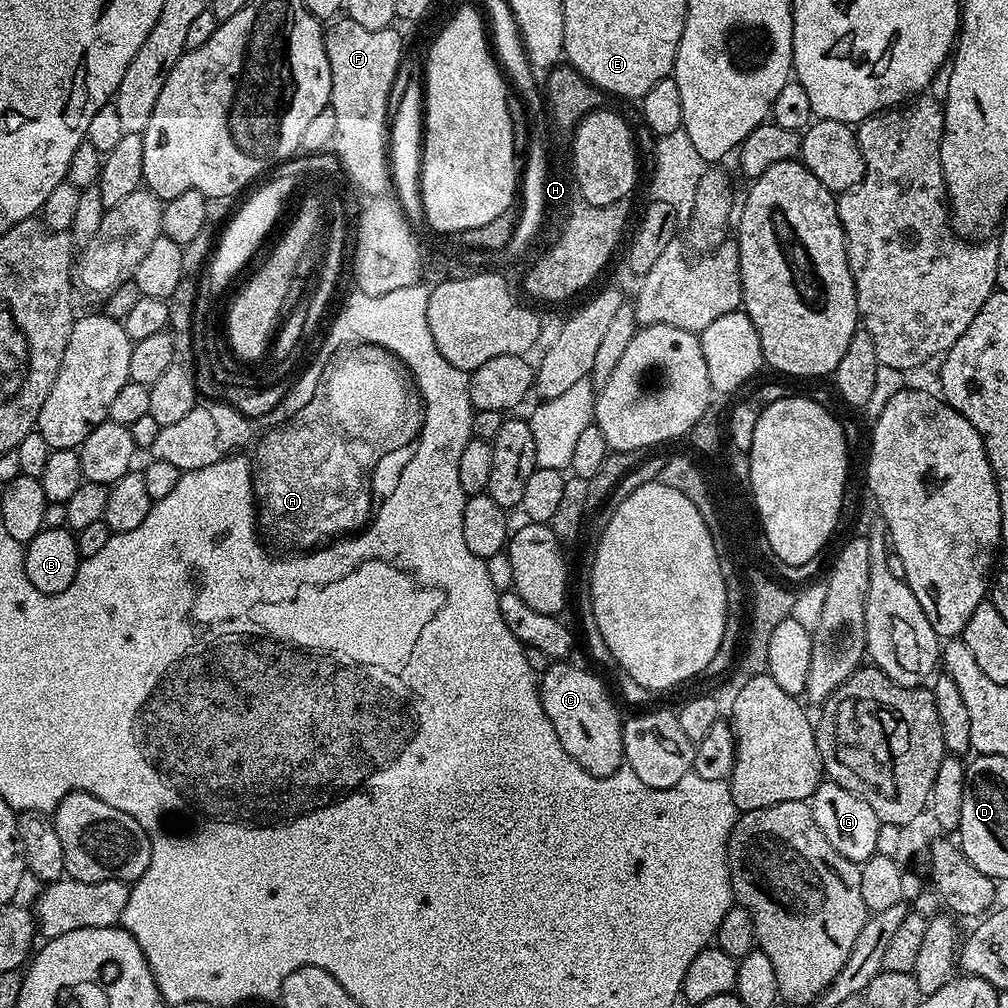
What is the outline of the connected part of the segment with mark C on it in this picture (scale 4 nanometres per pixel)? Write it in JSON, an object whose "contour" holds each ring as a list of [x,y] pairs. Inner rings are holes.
{"contour":[[[552,662],[539,677],[542,710],[562,742],[562,750],[595,776],[609,776],[624,764],[624,726],[608,688],[592,672],[572,662]]]}

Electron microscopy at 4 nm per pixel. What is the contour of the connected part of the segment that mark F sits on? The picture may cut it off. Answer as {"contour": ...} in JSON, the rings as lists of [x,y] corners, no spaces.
{"contour":[[[347,18],[333,19],[324,28],[332,79],[330,107],[334,110],[336,131],[332,148],[348,184],[353,189],[368,192],[369,197],[387,193],[390,188],[388,99],[395,75],[406,56],[404,40],[394,29],[389,26],[382,30],[366,30],[366,26],[358,26],[358,22]]]}

